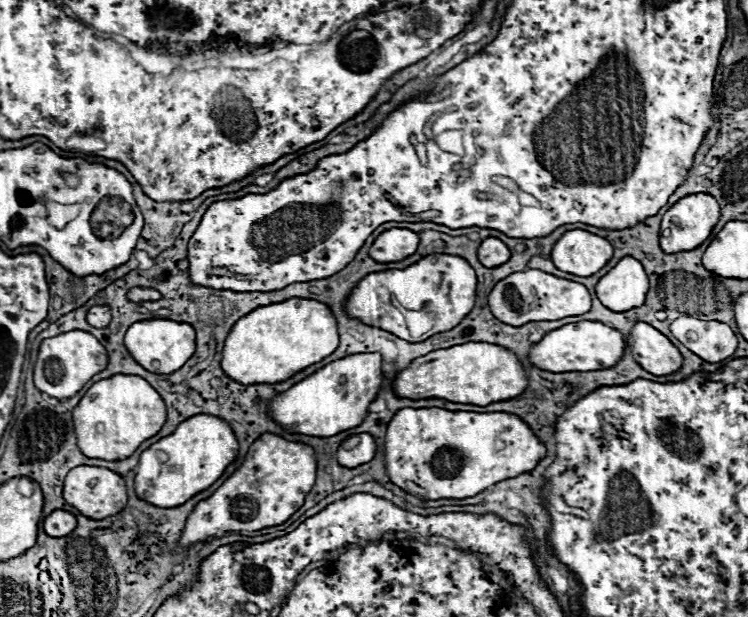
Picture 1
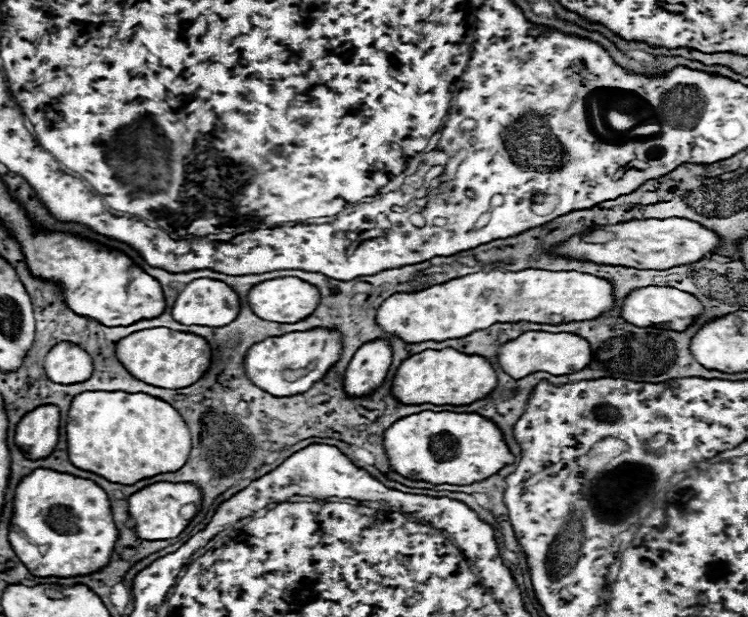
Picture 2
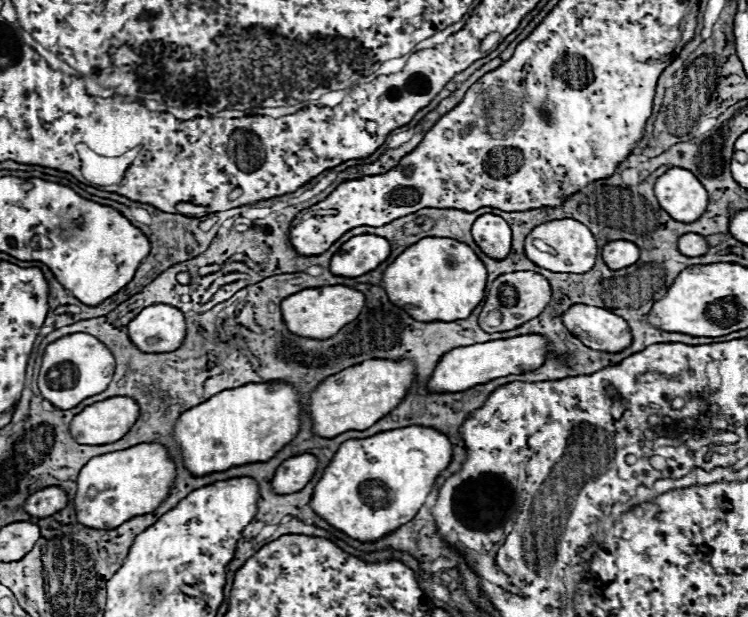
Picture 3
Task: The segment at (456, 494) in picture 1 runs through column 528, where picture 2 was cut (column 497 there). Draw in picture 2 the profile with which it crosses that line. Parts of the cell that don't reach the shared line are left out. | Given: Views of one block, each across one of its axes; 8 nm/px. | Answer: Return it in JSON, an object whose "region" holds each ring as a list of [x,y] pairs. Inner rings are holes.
{"region":[[[420,412],[396,420],[384,432],[382,446],[390,460],[390,468],[400,476],[424,480],[432,484],[466,486],[496,474],[514,462],[512,452],[502,440],[502,432],[480,414],[458,412]]]}

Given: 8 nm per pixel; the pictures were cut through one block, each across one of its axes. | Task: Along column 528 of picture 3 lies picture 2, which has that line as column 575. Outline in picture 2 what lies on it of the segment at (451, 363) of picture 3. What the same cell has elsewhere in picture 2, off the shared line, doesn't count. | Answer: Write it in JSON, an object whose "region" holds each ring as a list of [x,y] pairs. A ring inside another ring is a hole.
{"region":[[[524,332],[518,338],[500,346],[498,364],[506,374],[510,374],[516,380],[520,380],[528,374],[534,374],[534,372],[548,372],[554,376],[562,376],[562,374],[578,372],[578,370],[586,368],[586,364],[590,364],[590,346],[586,344],[584,338],[570,334],[570,332],[558,332],[558,334]]]}

